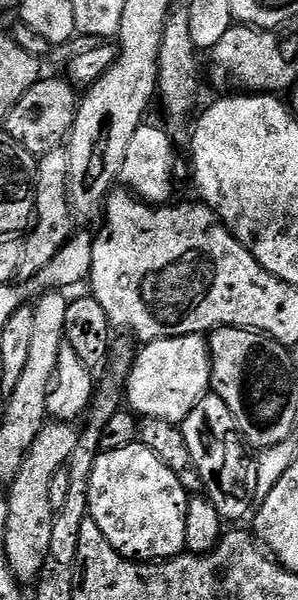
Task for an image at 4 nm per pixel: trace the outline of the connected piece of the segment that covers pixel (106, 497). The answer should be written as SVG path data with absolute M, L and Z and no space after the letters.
M134 443L118 449L102 451L95 459L95 467L91 471L89 484L89 517L103 531L107 543L118 555L126 561L169 561L172 557L182 556L186 552L185 540L187 539L187 507L191 500L190 490L183 487L183 483L155 455L140 443Z

